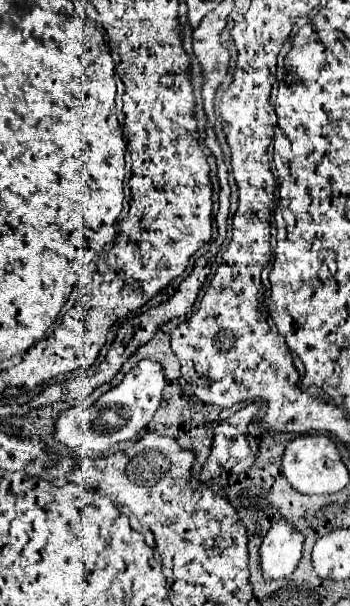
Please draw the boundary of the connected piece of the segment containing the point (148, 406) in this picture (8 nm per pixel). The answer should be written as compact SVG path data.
M142 359L134 369L124 375L120 385L106 391L94 405L76 405L62 411L56 419L56 439L72 449L86 453L100 453L120 441L130 441L154 417L162 401L164 385L166 377L162 365L152 359Z

